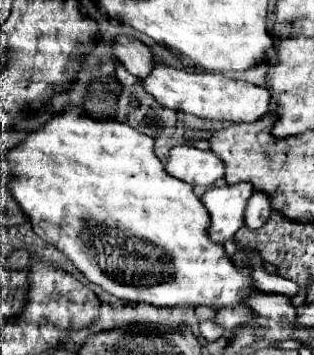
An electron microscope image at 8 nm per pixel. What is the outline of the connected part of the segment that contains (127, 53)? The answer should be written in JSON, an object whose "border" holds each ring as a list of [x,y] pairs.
{"border":[[[125,33],[119,35],[119,37],[115,37],[115,45],[113,45],[113,53],[115,53],[117,61],[121,61],[127,67],[127,71],[133,73],[135,77],[139,77],[139,79],[147,77],[147,73],[151,73],[151,65],[155,65],[155,55],[153,55],[151,47],[147,47],[141,41],[123,41],[121,37],[125,37]]]}

